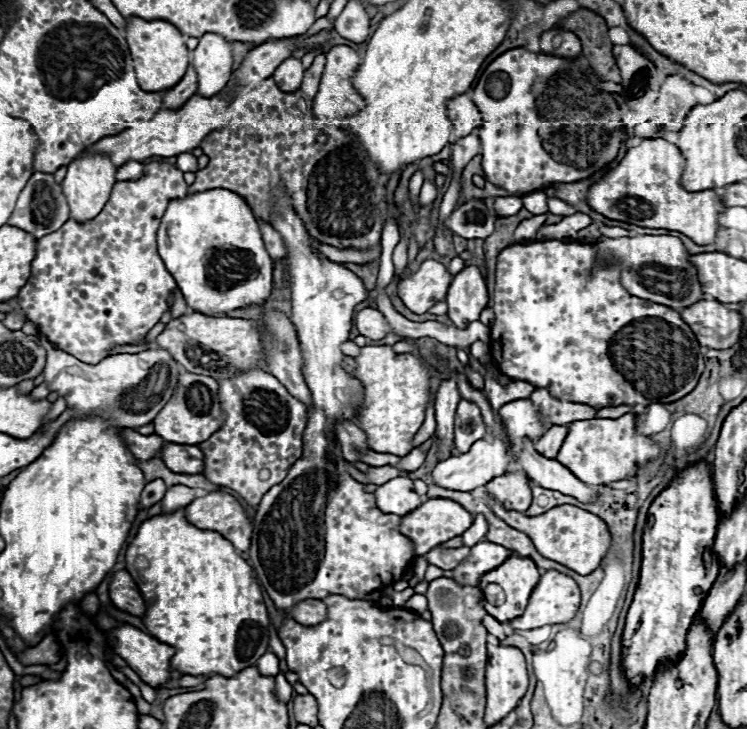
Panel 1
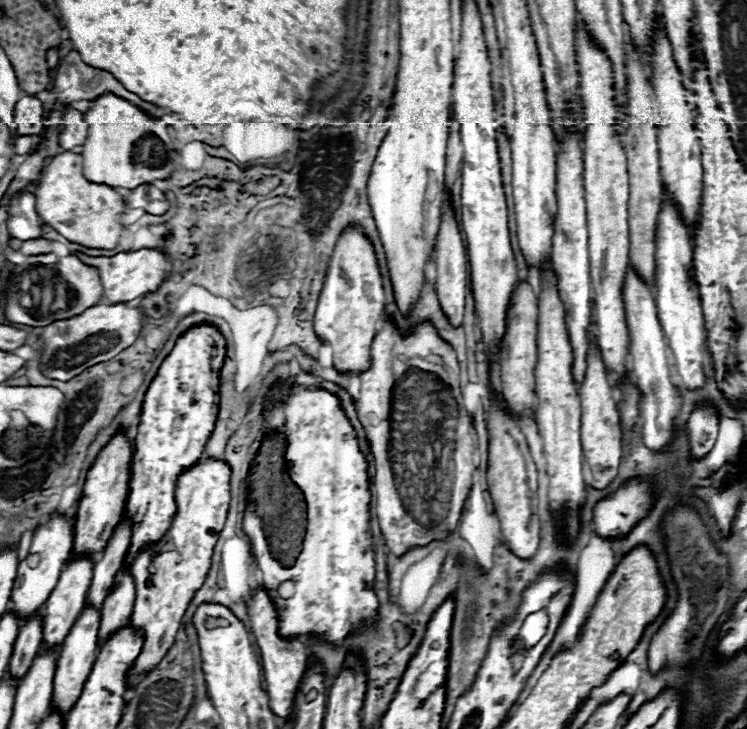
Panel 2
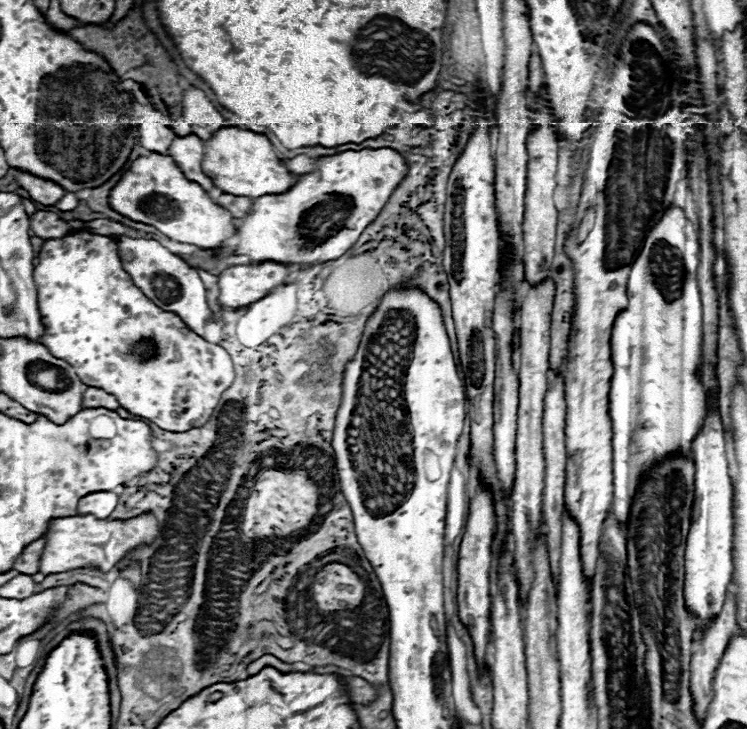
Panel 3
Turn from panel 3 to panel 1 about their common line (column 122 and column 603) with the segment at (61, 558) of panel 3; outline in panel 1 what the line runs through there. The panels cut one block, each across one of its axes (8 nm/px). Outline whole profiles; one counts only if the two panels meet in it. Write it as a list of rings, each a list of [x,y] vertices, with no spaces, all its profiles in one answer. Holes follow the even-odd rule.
[[[488,498],[488,506],[508,526],[528,534],[544,558],[564,564],[566,568],[570,568],[582,576],[588,576],[590,572],[594,572],[610,548],[610,532],[606,528],[606,522],[602,518],[598,518],[596,514],[586,512],[578,506],[572,506],[572,504],[554,506],[540,516],[524,516],[514,510],[504,510],[504,506],[494,502],[492,498]]]

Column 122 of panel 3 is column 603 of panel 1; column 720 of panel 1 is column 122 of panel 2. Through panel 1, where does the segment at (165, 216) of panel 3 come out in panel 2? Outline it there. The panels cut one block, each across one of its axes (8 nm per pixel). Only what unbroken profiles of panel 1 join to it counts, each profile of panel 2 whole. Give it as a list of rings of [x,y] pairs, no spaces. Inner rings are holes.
[[[62,152],[46,166],[36,186],[36,210],[44,224],[52,226],[66,240],[86,248],[112,250],[120,238],[120,216],[124,212],[122,196],[102,184],[94,184],[82,174],[82,156]]]

